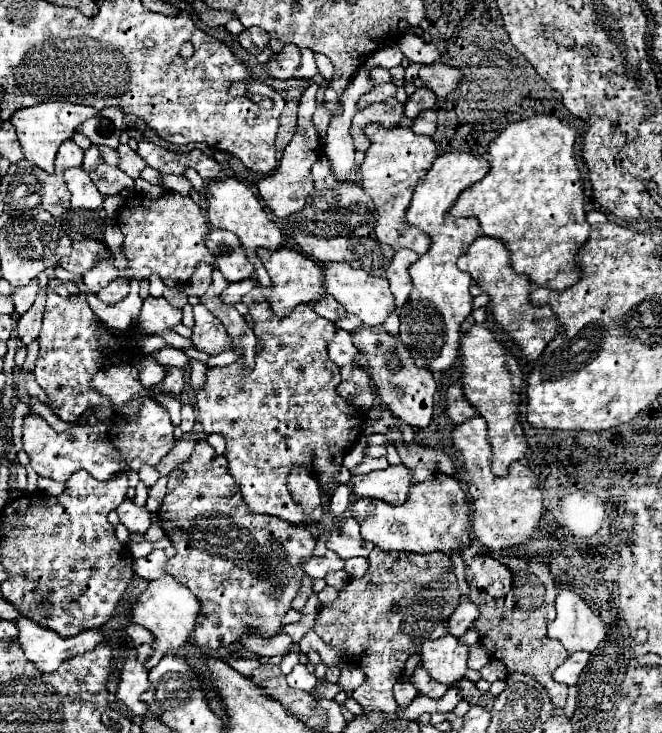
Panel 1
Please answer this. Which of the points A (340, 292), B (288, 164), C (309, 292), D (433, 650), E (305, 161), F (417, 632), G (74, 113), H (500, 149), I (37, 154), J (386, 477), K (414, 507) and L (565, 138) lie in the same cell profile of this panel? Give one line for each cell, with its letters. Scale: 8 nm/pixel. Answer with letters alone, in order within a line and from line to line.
A
B E
C
D
F
G I
H L
J
K

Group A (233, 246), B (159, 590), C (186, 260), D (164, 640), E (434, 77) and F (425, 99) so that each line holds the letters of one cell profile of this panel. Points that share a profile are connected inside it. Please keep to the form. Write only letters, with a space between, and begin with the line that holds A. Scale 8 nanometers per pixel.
A
B D
C
E
F

